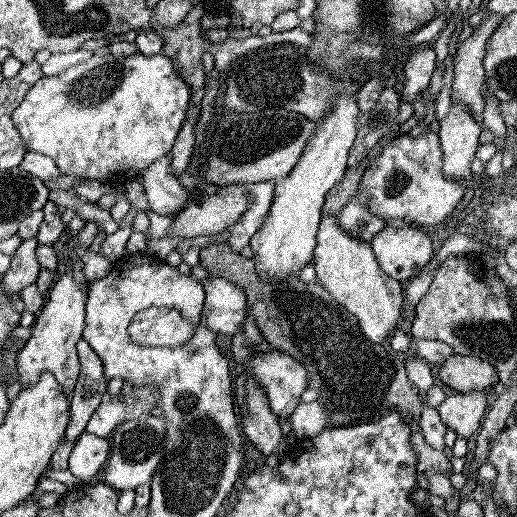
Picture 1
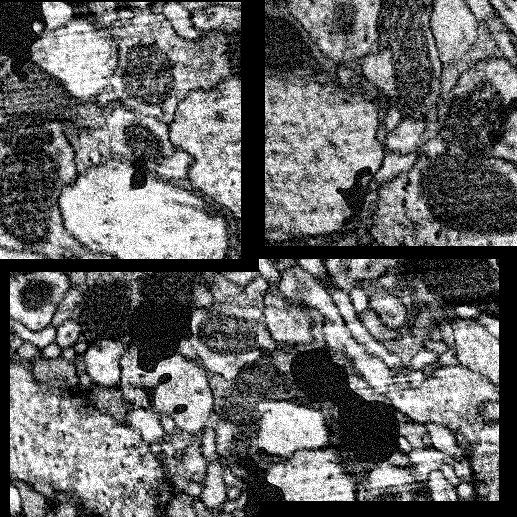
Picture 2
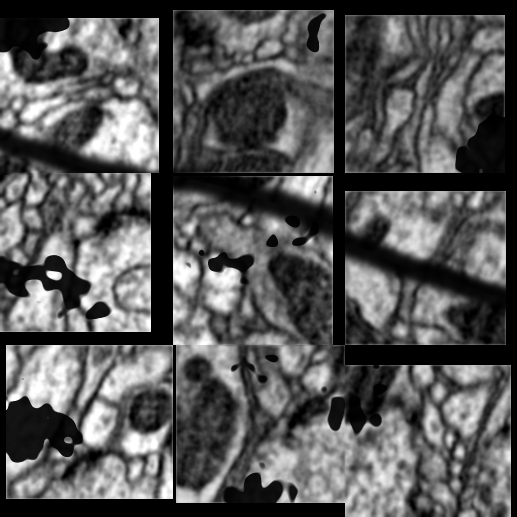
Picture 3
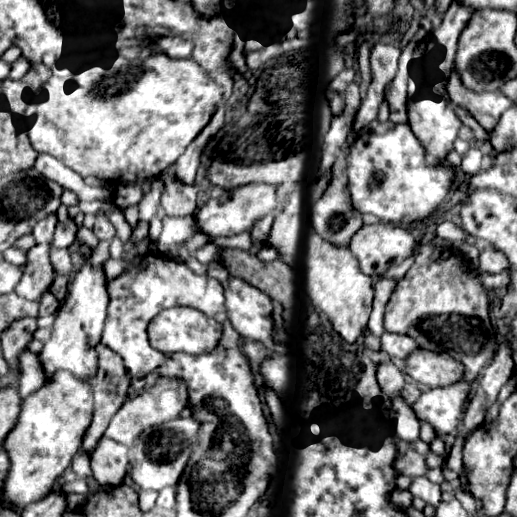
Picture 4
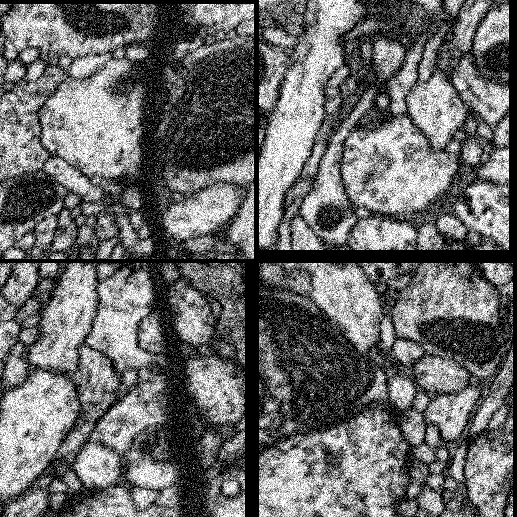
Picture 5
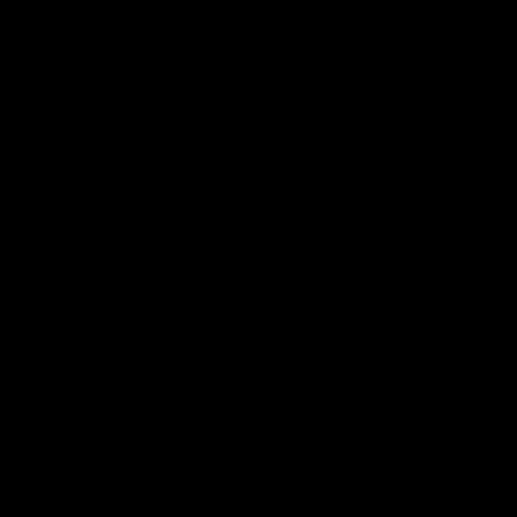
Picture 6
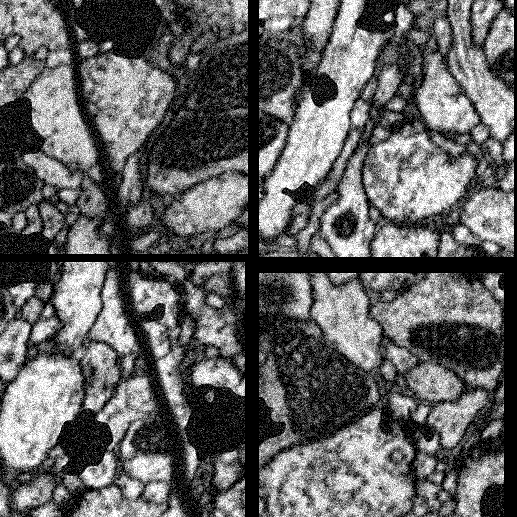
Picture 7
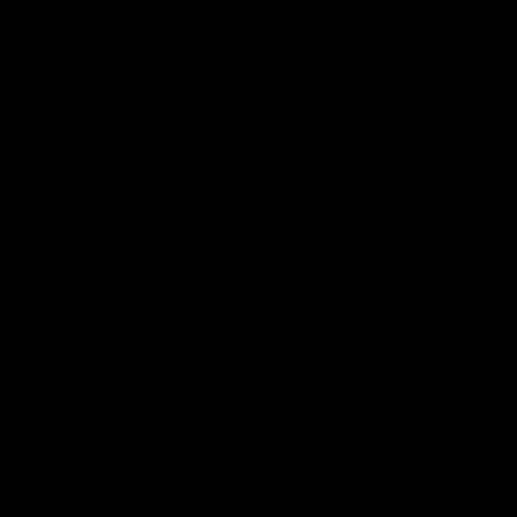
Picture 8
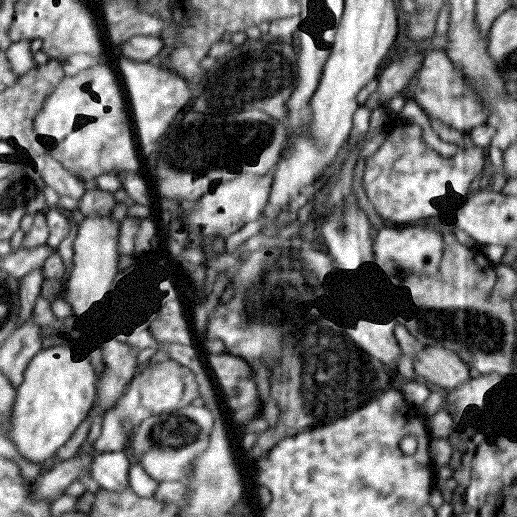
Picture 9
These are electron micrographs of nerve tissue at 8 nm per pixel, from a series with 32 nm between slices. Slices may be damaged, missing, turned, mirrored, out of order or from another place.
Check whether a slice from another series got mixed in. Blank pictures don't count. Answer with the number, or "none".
2

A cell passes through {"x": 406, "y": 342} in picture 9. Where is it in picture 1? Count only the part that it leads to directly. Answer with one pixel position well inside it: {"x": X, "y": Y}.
{"x": 436, "y": 353}

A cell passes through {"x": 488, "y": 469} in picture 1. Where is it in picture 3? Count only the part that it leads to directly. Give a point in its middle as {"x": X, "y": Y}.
{"x": 485, "y": 479}

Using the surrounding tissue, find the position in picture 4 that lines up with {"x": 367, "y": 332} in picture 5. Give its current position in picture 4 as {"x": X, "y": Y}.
{"x": 357, "y": 324}

